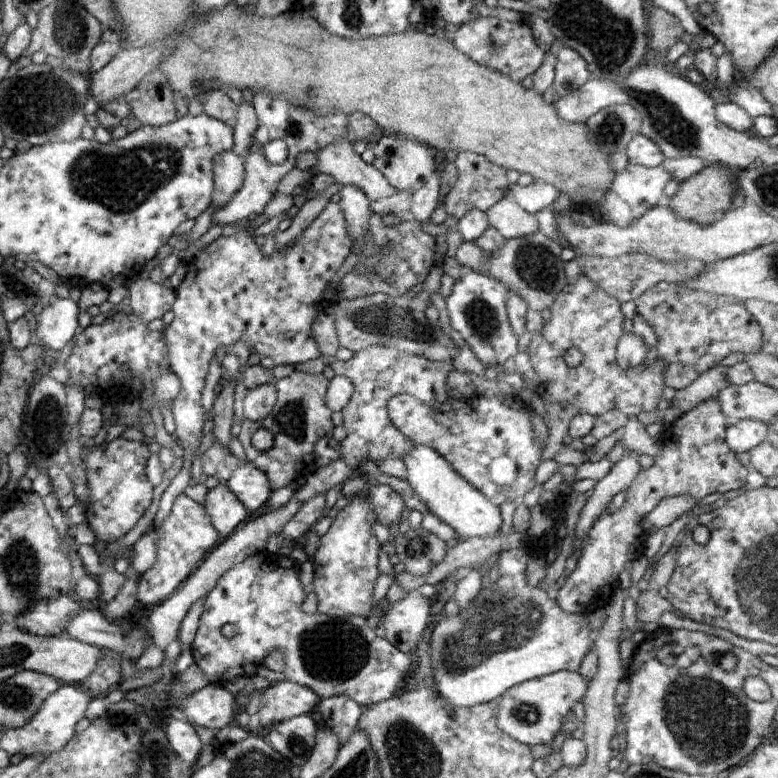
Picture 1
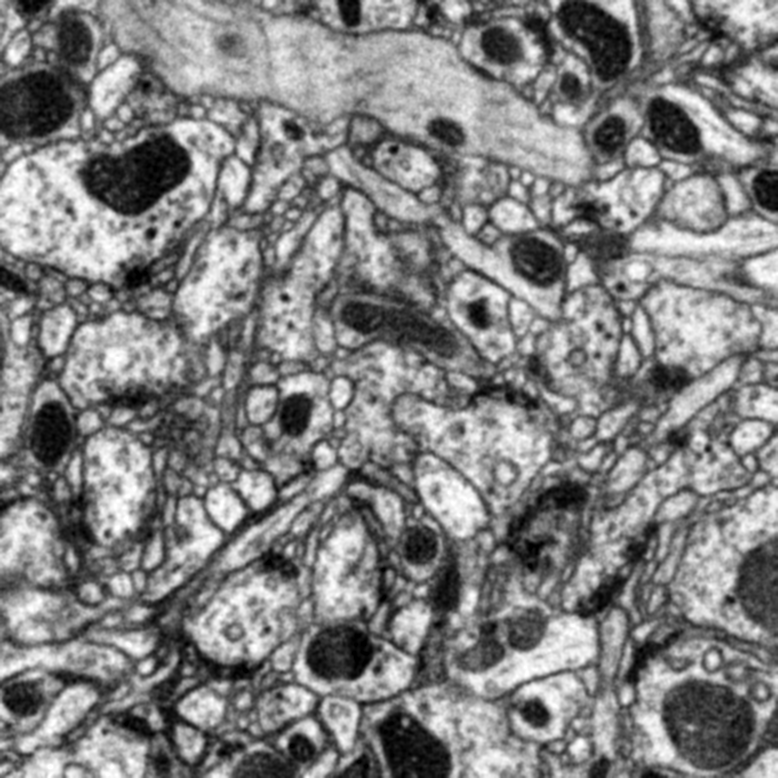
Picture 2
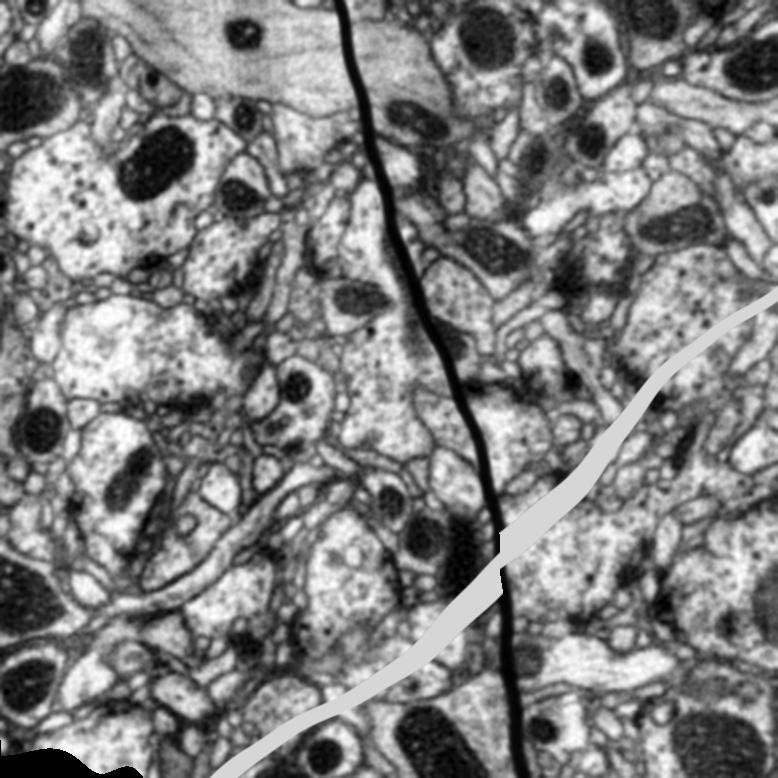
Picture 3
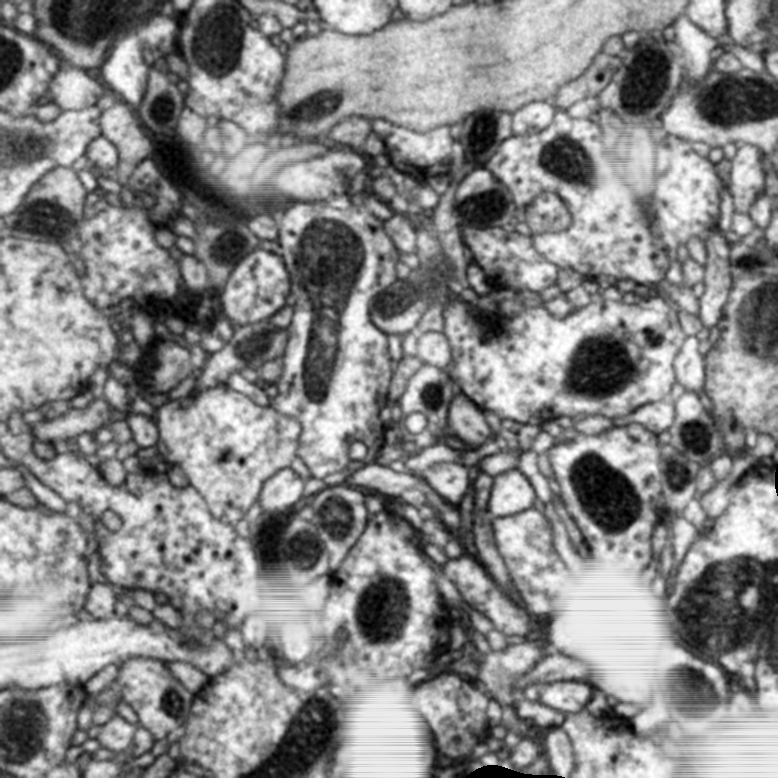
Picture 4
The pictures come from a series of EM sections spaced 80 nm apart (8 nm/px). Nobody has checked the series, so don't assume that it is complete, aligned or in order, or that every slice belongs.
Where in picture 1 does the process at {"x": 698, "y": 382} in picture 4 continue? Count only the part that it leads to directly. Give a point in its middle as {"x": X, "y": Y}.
{"x": 56, "y": 325}

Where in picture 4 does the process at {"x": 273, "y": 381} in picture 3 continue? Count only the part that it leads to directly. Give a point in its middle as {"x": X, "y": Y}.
{"x": 465, "y": 423}

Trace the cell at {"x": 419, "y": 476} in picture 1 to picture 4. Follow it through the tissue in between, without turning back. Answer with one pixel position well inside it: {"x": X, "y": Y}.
{"x": 285, "y": 488}

